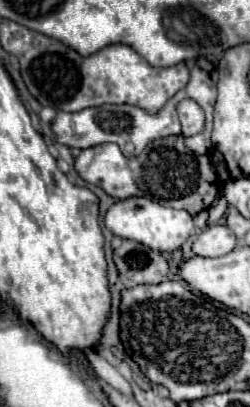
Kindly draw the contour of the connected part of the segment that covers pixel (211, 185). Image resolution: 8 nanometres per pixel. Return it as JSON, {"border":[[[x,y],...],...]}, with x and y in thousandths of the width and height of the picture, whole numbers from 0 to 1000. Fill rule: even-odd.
{"border":[[[740,334],[628,339],[580,364],[580,388],[500,388],[468,354],[404,354],[332,369],[300,388],[308,428],[396,462],[412,462],[460,491],[508,491],[532,482],[588,482],[644,506],[748,516],[764,531],[844,511],[876,477],[868,423],[828,378],[796,383],[748,369]]]}

